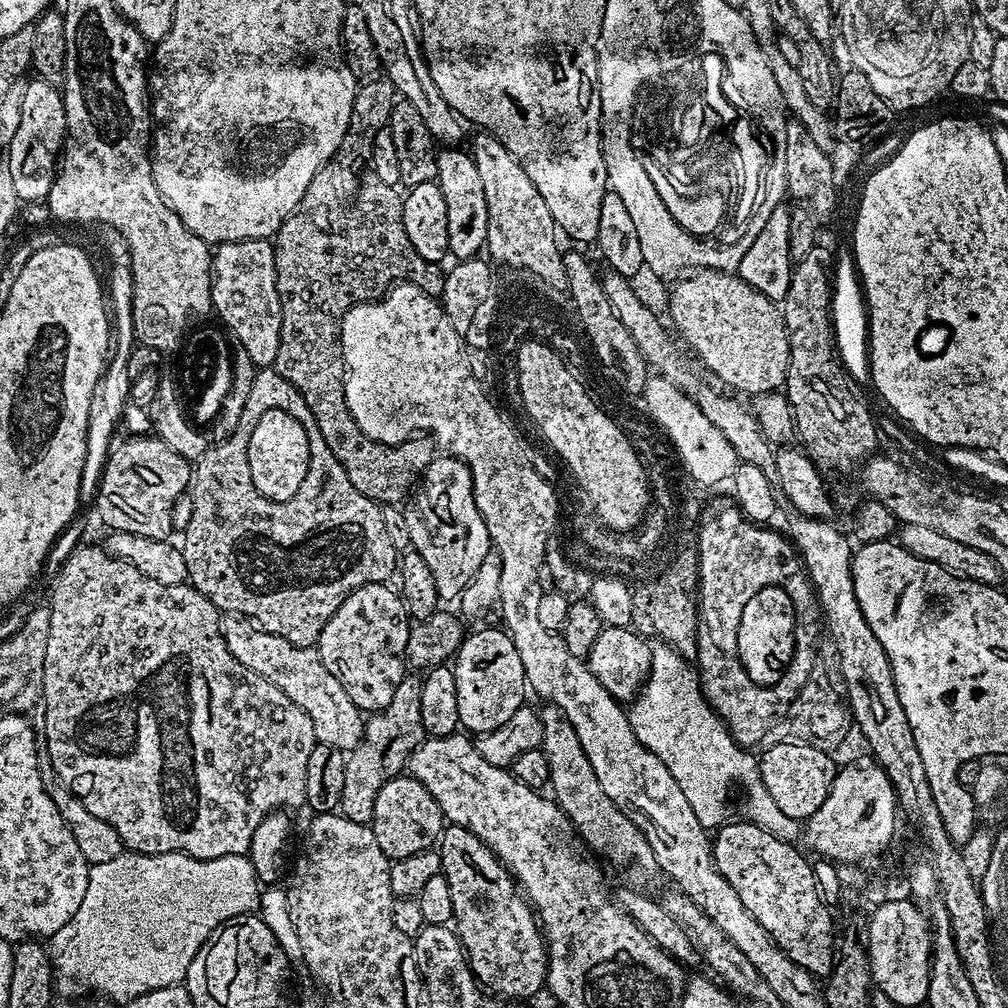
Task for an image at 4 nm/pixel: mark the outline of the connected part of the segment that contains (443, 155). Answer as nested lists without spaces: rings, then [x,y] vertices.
[[[449,147],[436,152],[436,179],[440,187],[442,202],[446,204],[446,234],[448,252],[456,255],[457,261],[471,260],[476,252],[488,243],[488,219],[486,218],[486,194],[482,190],[482,181],[478,179],[478,170],[471,155],[457,147]]]

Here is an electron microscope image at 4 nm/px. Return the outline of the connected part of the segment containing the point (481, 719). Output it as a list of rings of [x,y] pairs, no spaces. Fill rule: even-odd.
[[[499,627],[472,630],[465,635],[451,665],[456,683],[460,723],[469,733],[483,734],[498,730],[525,703],[526,681],[522,660],[507,632]]]

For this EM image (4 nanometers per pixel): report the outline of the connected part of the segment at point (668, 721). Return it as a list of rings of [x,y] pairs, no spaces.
[[[660,646],[652,653],[652,668],[648,672],[642,691],[627,709],[628,722],[638,742],[653,752],[682,786],[698,822],[709,830],[716,830],[725,823],[728,791],[737,784],[744,791],[744,812],[751,823],[766,829],[780,840],[799,841],[802,836],[801,821],[790,818],[778,810],[774,798],[766,790],[760,777],[757,757],[732,741],[723,720],[704,700],[700,677],[685,657],[677,655],[667,646]]]

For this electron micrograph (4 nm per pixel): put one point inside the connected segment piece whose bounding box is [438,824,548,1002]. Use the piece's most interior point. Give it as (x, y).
(504, 943)

